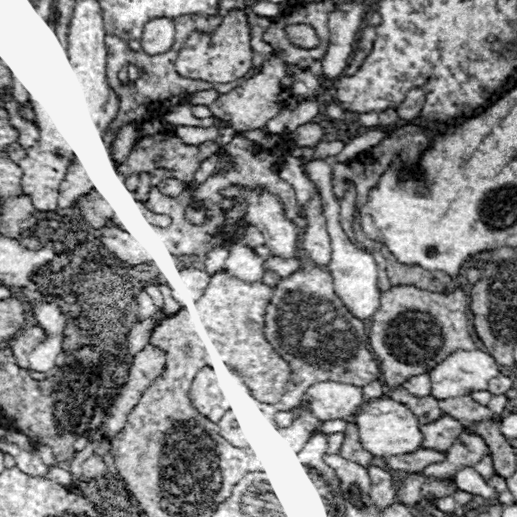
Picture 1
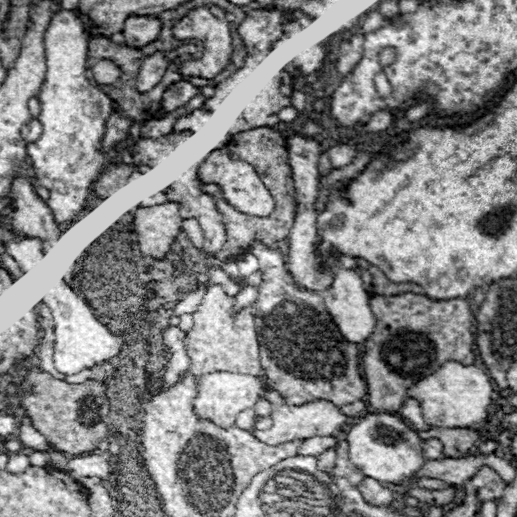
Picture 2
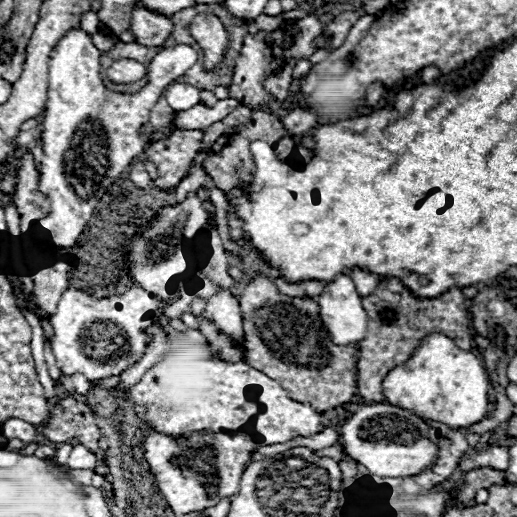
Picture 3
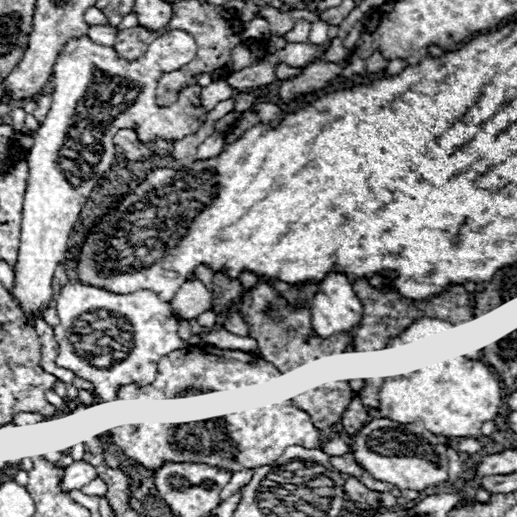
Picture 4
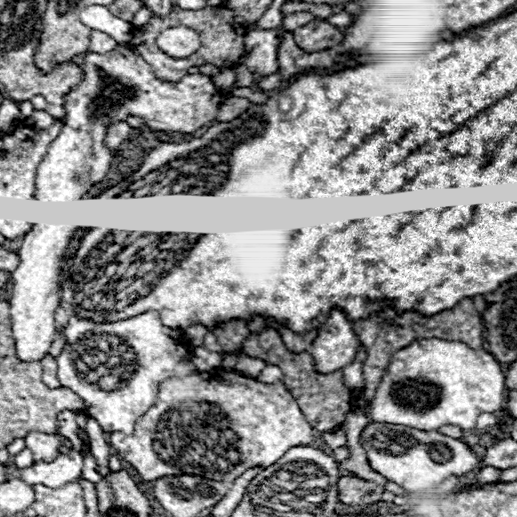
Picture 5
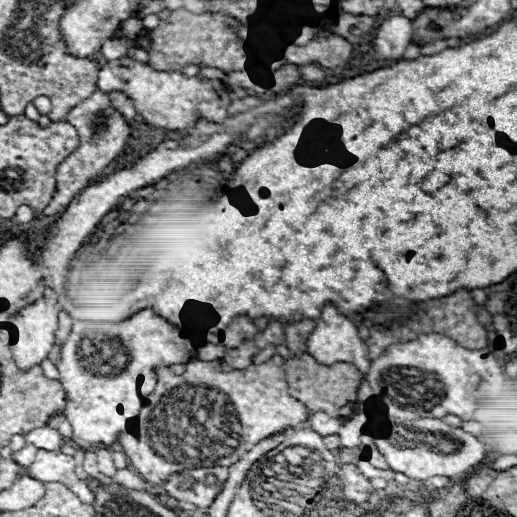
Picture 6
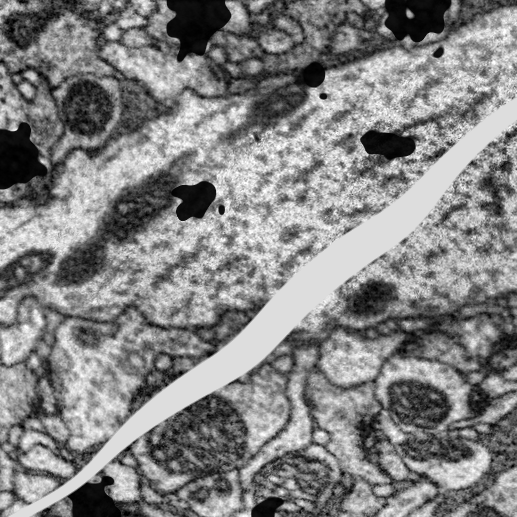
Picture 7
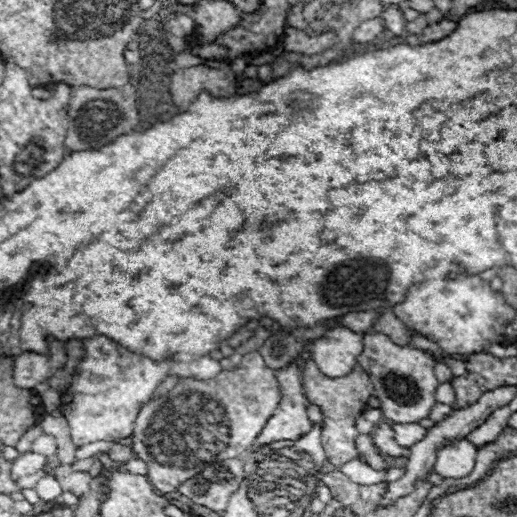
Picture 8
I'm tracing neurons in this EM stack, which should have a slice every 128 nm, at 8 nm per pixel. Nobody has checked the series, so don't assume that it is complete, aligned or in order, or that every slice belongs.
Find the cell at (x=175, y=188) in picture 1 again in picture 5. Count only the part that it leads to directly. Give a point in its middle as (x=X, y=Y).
(x=118, y=134)

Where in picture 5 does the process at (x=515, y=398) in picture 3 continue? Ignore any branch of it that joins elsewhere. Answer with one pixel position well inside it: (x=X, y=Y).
(x=515, y=374)

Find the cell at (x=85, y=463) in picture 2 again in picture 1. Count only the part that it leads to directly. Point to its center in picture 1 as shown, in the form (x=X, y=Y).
(x=94, y=467)

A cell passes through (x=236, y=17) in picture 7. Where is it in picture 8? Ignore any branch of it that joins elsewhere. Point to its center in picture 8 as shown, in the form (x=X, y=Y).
(x=212, y=15)

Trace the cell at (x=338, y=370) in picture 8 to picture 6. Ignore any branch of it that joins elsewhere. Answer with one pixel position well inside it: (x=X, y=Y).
(x=335, y=341)

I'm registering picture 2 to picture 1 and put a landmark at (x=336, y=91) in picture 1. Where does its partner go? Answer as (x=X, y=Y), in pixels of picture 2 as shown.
(x=326, y=108)

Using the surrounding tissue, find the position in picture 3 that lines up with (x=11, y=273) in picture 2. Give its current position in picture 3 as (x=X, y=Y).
(x=20, y=283)

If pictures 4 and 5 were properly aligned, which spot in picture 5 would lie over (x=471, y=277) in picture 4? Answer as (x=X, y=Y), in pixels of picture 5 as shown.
(x=474, y=290)

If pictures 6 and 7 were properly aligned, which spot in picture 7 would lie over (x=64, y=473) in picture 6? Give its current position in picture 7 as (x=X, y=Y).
(x=61, y=469)

